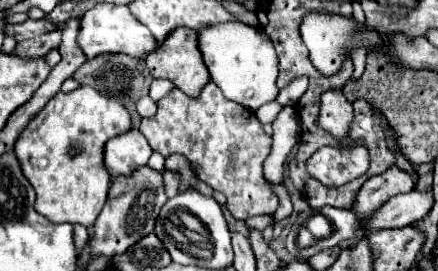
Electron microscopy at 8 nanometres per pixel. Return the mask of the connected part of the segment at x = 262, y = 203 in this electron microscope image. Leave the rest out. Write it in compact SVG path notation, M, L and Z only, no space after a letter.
M208 82L196 98L174 88L158 102L158 112L152 118L142 118L140 132L150 142L152 150L158 150L162 156L172 152L184 154L196 168L198 178L226 196L226 210L234 218L248 220L258 214L276 212L278 198L266 186L262 172L272 138L264 134L254 112L226 100L214 82Z

